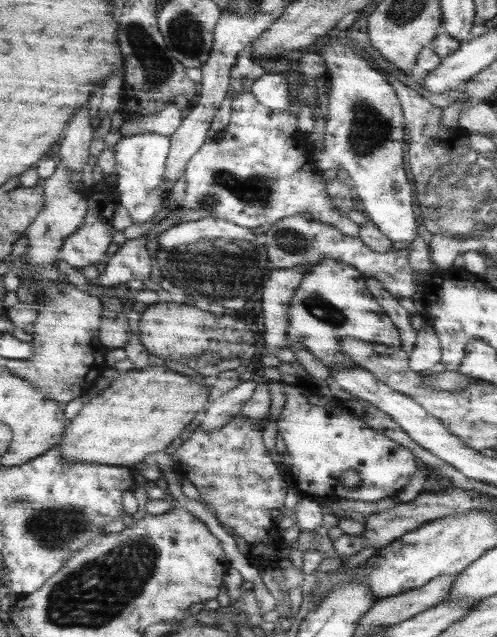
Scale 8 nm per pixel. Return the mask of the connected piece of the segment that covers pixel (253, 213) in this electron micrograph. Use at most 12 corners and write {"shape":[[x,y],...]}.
{"shape":[[231,95],[183,171],[182,222],[295,213],[357,237],[296,115]]}

